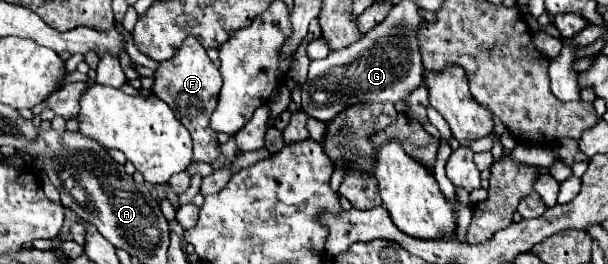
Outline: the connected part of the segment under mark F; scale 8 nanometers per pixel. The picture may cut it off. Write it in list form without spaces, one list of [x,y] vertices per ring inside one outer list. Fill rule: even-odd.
[[[188,37],[172,59],[158,63],[154,71],[152,93],[162,99],[174,111],[176,119],[190,131],[194,143],[192,163],[214,163],[220,155],[220,143],[216,131],[210,127],[210,115],[218,105],[222,77],[218,73],[218,67],[208,59],[204,47],[198,43],[200,41],[196,41],[196,37]]]

